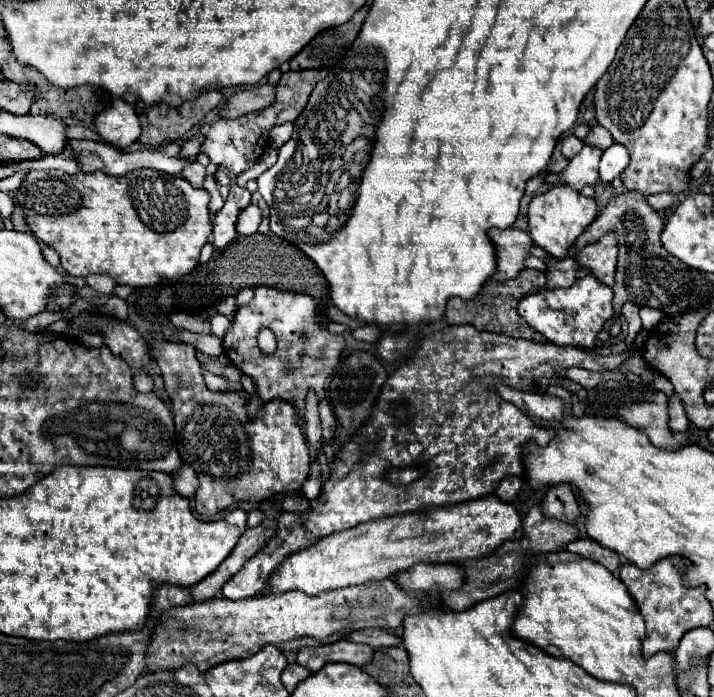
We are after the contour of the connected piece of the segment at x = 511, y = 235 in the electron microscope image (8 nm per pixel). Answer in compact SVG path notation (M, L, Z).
M492 228L490 238L496 244L498 254L498 280L510 280L518 276L530 258L530 248L534 246L530 234L518 228Z

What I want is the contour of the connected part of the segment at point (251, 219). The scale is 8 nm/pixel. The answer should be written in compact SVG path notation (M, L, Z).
M250 204L248 208L244 208L238 216L238 222L236 222L236 230L238 234L242 236L250 236L250 234L256 234L258 232L258 224L262 220L262 212L256 204Z

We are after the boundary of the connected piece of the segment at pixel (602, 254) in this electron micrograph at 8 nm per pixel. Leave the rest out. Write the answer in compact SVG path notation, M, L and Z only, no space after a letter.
M608 232L608 236L602 236L598 242L588 244L576 254L576 260L580 266L590 268L592 274L602 280L606 286L614 286L614 272L616 272L616 260L618 260L618 240L614 232Z

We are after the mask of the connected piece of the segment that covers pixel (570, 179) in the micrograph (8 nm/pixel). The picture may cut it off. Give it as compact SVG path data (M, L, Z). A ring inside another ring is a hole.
M586 144L582 152L570 160L568 168L558 174L560 182L568 184L574 190L582 190L586 184L596 186L600 182L600 176L598 176L600 156L602 156L602 150L598 146Z

